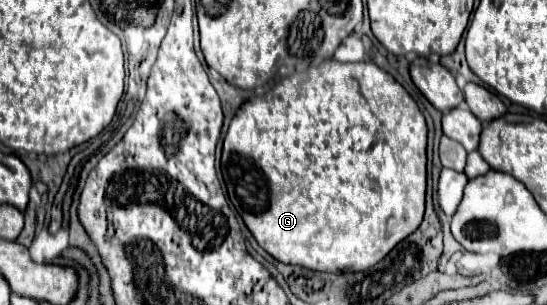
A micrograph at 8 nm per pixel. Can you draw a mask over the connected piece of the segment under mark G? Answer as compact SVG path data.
M333 58L323 60L319 66L311 66L305 72L295 72L275 84L263 96L253 96L239 106L235 112L229 130L223 140L223 158L221 158L221 174L227 184L229 200L233 202L235 210L241 214L245 226L251 230L257 244L269 252L275 260L283 264L297 264L309 270L323 270L323 272L343 272L343 270L363 270L375 266L399 240L407 238L423 220L425 212L425 164L427 164L427 124L423 114L419 112L413 98L407 90L385 70L375 66L373 62L355 62L343 64Z

